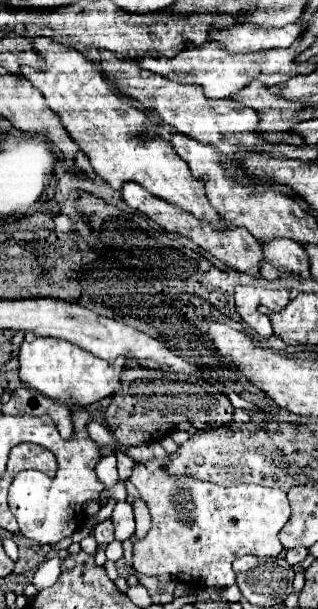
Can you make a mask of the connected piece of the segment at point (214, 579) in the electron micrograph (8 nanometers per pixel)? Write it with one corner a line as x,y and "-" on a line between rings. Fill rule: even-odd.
169,459
137,463
131,475
153,515
149,533
133,545
133,567
137,573
169,573
183,583
203,581
207,587
225,589
235,585
231,563
237,557
277,557
283,551
277,535
291,515
283,489
263,485
221,487
187,475
169,475
165,471
167,465

